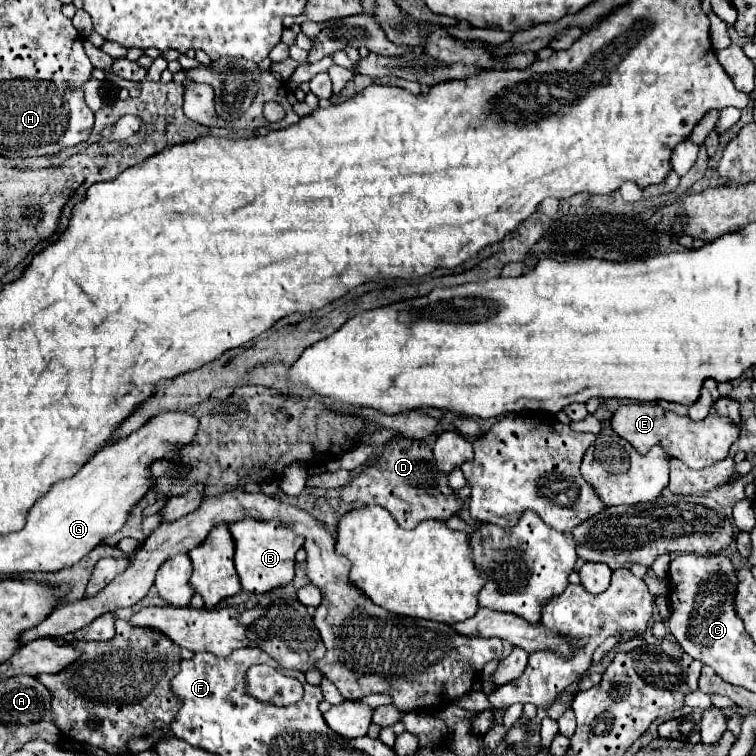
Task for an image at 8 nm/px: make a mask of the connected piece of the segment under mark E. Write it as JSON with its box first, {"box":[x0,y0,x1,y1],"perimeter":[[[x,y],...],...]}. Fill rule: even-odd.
{"box":[611,398,741,470],"perimeter":[[[719,398],[705,420],[691,420],[689,416],[679,416],[663,410],[657,404],[623,404],[611,418],[611,428],[623,436],[637,452],[647,452],[651,446],[659,444],[665,448],[667,456],[679,458],[693,470],[713,466],[729,454],[731,444],[739,438],[741,432],[741,414],[739,404],[731,398]]]}

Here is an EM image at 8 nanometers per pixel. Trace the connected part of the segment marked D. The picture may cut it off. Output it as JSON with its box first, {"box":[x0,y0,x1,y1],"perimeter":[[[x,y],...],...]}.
{"box":[341,440,461,530],"perimeter":[[[393,440],[389,442],[379,456],[375,456],[375,464],[371,468],[361,470],[347,486],[341,490],[341,498],[345,502],[359,502],[359,504],[377,504],[391,512],[395,522],[411,530],[419,522],[429,518],[445,520],[461,510],[461,504],[455,500],[455,492],[447,486],[447,476],[439,474],[433,466],[431,448],[419,440]]]}

